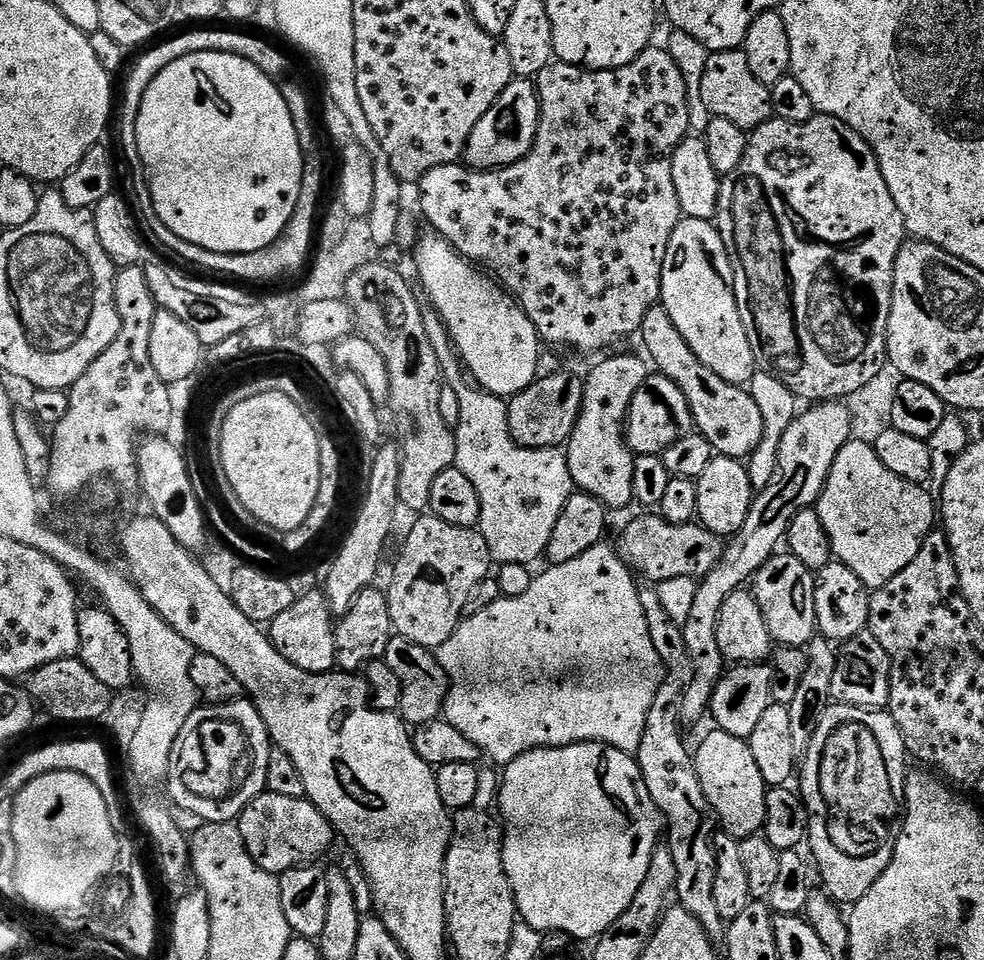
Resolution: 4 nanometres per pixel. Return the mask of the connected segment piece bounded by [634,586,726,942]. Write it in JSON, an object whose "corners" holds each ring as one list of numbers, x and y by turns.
{"corners":[[646,586,640,588,640,601,646,610,646,626,650,626,650,638,654,638,654,650,658,650,658,658,662,663,664,663,664,678,660,689,658,690,658,698,654,698,654,706,650,706,650,718,646,718,646,730,642,733,642,746,638,746,638,750,634,755,637,764,640,765,640,769,642,770,642,778,646,782,646,790,650,790,650,798,654,802,657,813,659,813,659,815,662,817,663,823,664,820,666,823,668,823,668,840,666,840,666,846,671,849,672,853,674,854,674,870,678,870,676,891,674,893,675,899,680,899,677,900,679,907,685,908,690,914,694,914,694,916,698,918,700,922,702,922,702,926,706,930,708,937,710,937,713,942,720,942,723,941,726,936,726,921,723,920,723,918,718,914,718,905,714,902,714,876,716,874,716,841,714,839,714,831,712,832,712,824,714,828,714,820,710,815,706,794,702,794,702,782,698,782,698,770,696,769,696,761,694,759,693,753,690,751,690,748,687,748,687,746,684,745,684,736,682,733,680,733,680,728,682,729,680,711,682,710,682,702,684,701,684,692,687,691,688,687,690,686,690,682,692,681,692,660,689,659,688,651,686,650,683,627,681,627,681,625,675,624,670,616,666,614,666,610,662,610,662,602,658,598,656,588,652,586,648,587,650,588,646,588]]}

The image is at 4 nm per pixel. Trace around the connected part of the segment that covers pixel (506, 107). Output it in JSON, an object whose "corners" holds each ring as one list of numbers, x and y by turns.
{"corners":[[513,78,506,90,502,90,494,106,490,106,490,110,482,114,482,122,474,126,464,147,463,163,468,163,469,169,478,172,491,172,518,162,532,149,539,121,540,96,536,92,535,83,528,78]]}

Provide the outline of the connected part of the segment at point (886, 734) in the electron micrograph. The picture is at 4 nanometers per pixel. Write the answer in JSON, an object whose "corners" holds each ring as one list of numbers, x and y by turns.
{"corners":[[839,702,829,706,826,714,818,722,818,730,814,732,814,738,802,758,802,763,798,768,798,781,800,780,798,791,808,811,808,839,806,844,807,847,812,847,813,857,811,856,811,859,814,861,814,864,814,859,816,859,817,865,815,864,815,867,818,869,819,879,820,876,824,879,823,891,828,893,840,906,851,906,858,903,866,894,866,890,870,890,870,886,874,886,874,882,878,882,878,878,886,870,886,866,890,866,890,858,894,854,896,843,902,831,904,782,906,779,904,760,906,761,904,739,894,722,894,718,887,711,859,708,853,704,841,704]]}

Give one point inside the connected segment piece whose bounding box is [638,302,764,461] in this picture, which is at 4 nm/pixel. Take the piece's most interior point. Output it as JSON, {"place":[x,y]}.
{"place":[726,414]}

